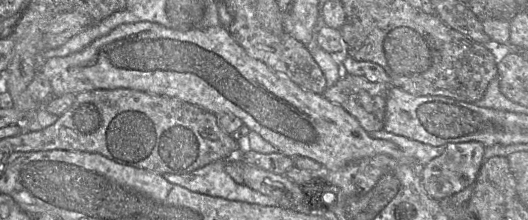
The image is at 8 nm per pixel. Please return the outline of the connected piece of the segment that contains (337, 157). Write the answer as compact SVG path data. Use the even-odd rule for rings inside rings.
M148 21L121 24L79 52L65 57L52 57L39 63L38 71L50 81L54 97L96 89L132 89L175 98L213 114L233 114L251 131L275 146L278 152L288 157L311 158L329 171L339 170L350 163L376 155L386 155L402 165L415 165L415 160L394 143L372 138L358 120L339 104L301 88L262 61L249 56L222 25L179 31Z

